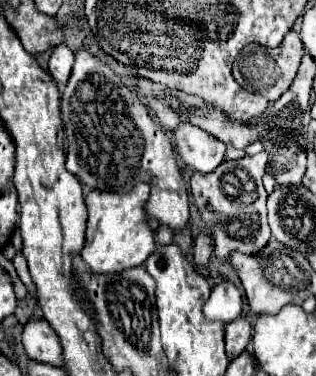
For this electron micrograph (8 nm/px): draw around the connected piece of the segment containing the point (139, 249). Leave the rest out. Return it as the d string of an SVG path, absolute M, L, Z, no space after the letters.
M137 183L129 193L89 191L87 205L87 229L85 247L81 251L83 261L93 273L117 273L131 267L139 267L155 249L155 231L151 231L145 215L145 203L149 199L149 183Z

